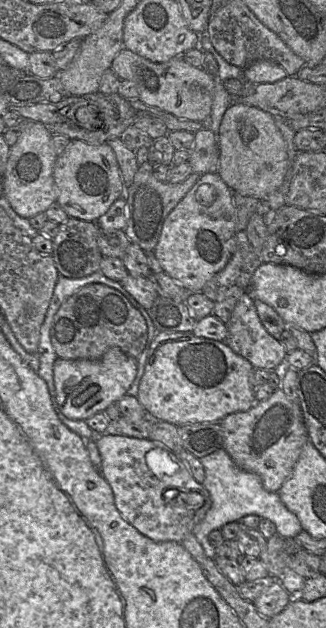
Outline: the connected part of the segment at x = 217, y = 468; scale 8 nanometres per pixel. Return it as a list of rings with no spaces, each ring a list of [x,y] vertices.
[[[219,448],[200,458],[200,461],[205,471],[205,479],[202,484],[210,494],[211,507],[204,518],[194,526],[191,533],[201,544],[208,558],[213,559],[216,556],[214,547],[208,540],[209,533],[221,529],[227,523],[238,522],[249,514],[272,521],[276,526],[277,534],[284,539],[294,538],[303,530],[298,517],[283,504],[279,494],[266,491],[260,477],[255,473],[240,469],[224,448]]]

